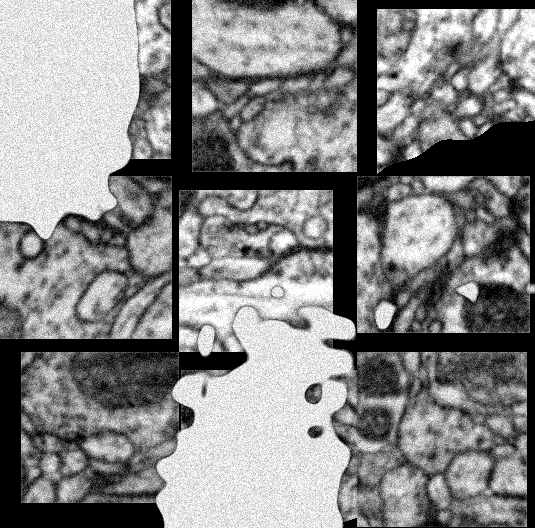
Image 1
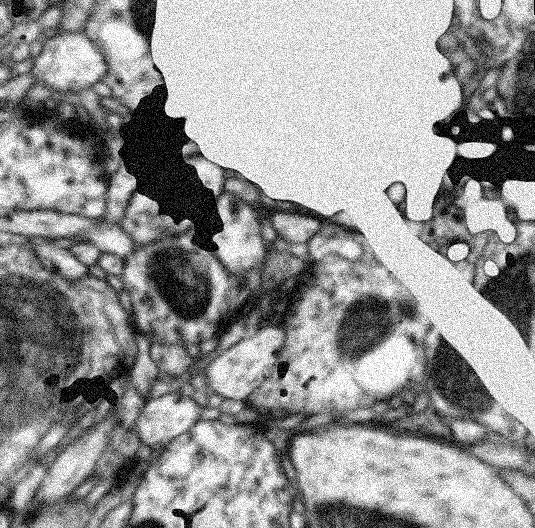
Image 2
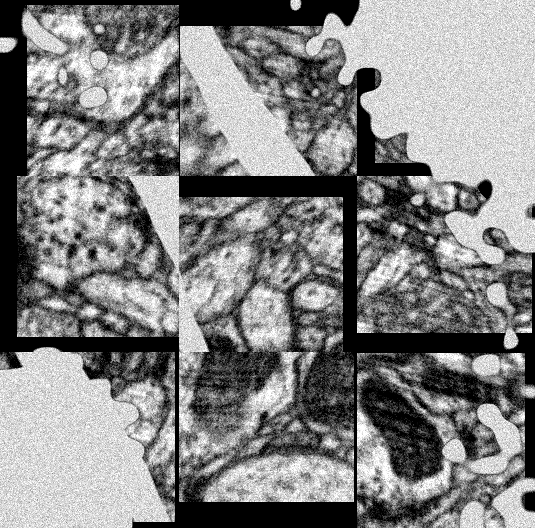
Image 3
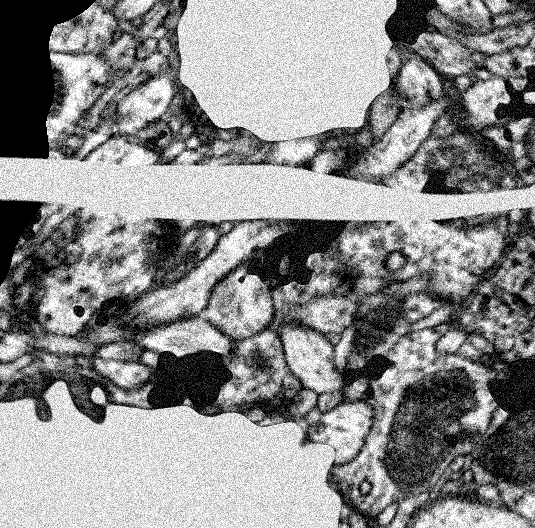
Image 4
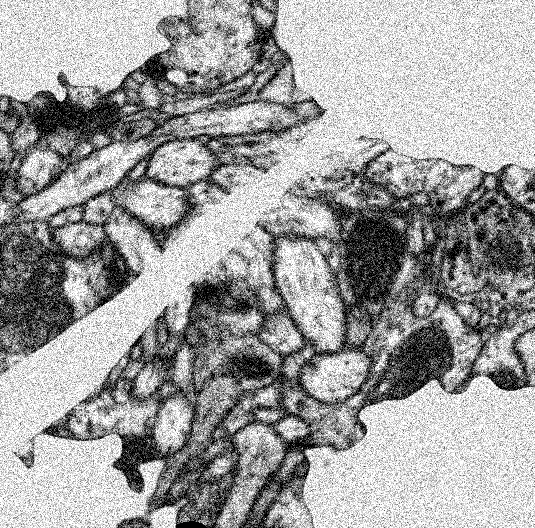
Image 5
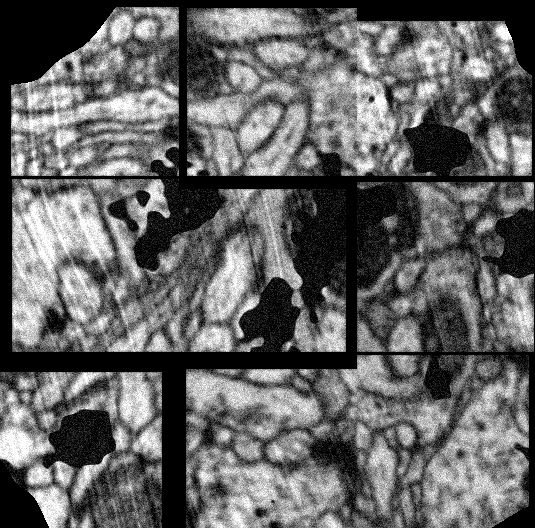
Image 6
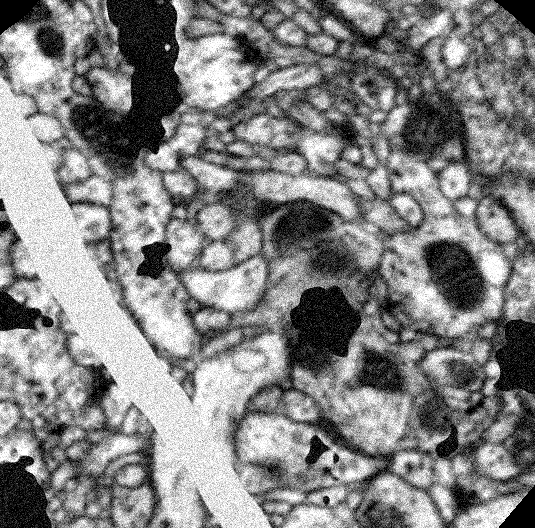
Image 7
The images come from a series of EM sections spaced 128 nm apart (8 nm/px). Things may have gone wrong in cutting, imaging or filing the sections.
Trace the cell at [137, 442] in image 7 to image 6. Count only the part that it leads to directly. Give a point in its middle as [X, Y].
[381, 468]

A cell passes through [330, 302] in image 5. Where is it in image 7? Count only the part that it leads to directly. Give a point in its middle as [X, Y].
[224, 386]

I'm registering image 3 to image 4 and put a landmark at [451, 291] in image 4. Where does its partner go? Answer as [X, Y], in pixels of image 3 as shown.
[115, 101]

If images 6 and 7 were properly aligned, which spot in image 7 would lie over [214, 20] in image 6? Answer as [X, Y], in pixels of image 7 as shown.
[495, 136]

